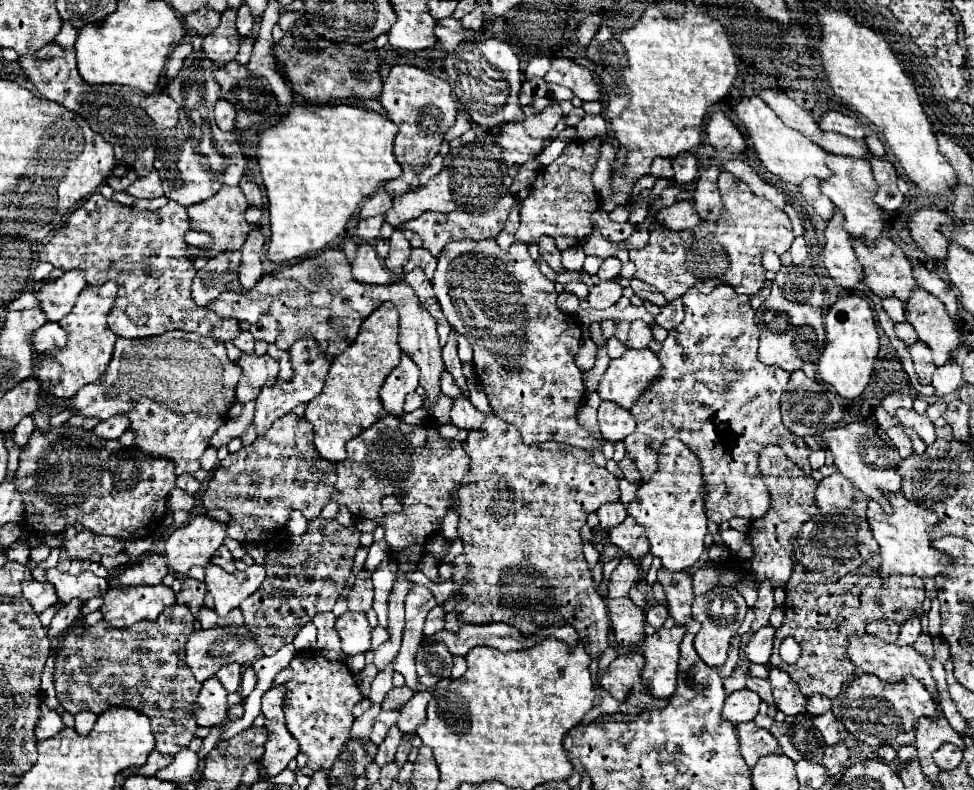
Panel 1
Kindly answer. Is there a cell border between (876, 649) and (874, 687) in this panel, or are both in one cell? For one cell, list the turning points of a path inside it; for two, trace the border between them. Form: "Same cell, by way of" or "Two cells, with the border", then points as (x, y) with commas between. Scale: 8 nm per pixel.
Two cells, with the border (859, 672), (874, 674), (876, 677), (881, 678), (881, 680), (890, 683), (903, 681), (904, 677), (915, 678)

